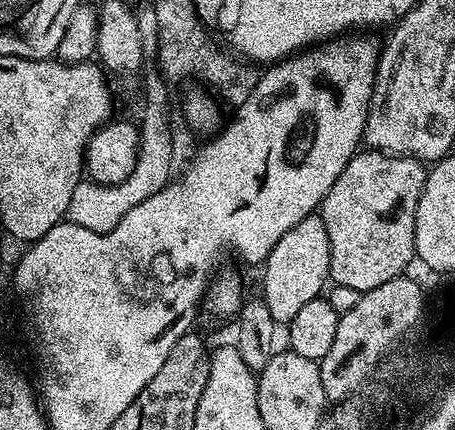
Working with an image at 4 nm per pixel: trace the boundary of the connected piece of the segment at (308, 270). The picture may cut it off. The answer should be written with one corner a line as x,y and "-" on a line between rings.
313,214
302,218
298,226
286,230
286,234
278,238
278,246
270,250
267,260
262,265
262,298
277,325
287,325
288,321
294,318
294,314
298,314
298,310
306,306
306,302
317,299
325,291
330,280
329,266
330,234
326,234
326,222
320,215

